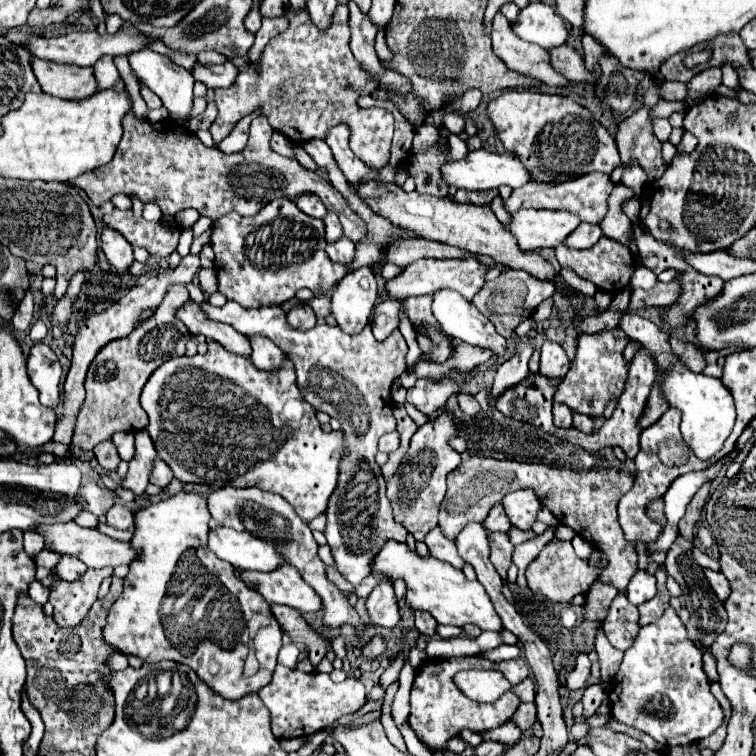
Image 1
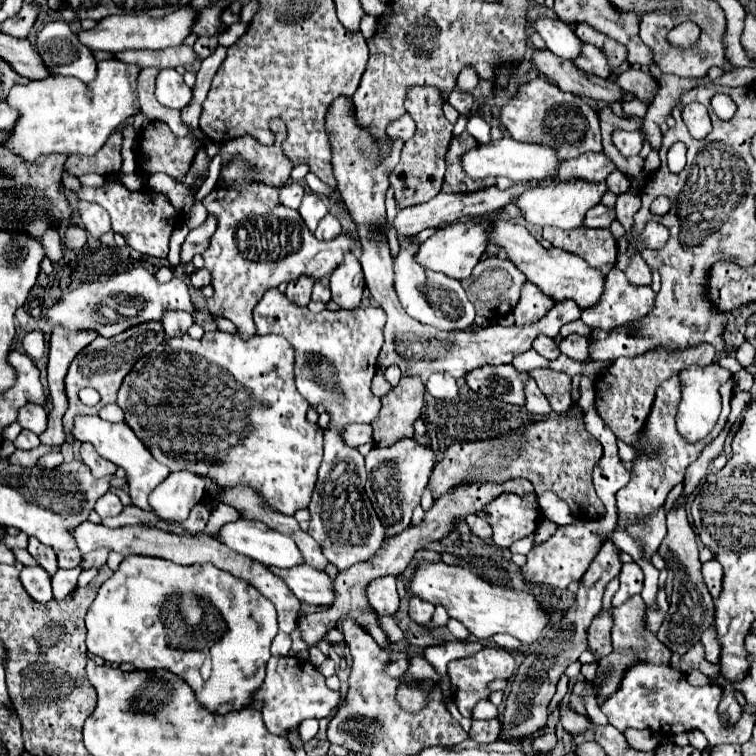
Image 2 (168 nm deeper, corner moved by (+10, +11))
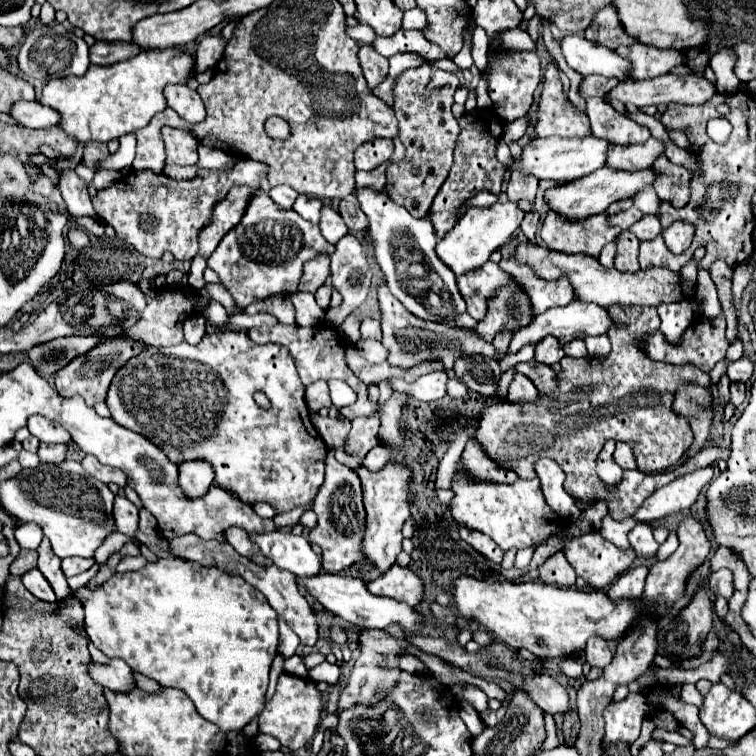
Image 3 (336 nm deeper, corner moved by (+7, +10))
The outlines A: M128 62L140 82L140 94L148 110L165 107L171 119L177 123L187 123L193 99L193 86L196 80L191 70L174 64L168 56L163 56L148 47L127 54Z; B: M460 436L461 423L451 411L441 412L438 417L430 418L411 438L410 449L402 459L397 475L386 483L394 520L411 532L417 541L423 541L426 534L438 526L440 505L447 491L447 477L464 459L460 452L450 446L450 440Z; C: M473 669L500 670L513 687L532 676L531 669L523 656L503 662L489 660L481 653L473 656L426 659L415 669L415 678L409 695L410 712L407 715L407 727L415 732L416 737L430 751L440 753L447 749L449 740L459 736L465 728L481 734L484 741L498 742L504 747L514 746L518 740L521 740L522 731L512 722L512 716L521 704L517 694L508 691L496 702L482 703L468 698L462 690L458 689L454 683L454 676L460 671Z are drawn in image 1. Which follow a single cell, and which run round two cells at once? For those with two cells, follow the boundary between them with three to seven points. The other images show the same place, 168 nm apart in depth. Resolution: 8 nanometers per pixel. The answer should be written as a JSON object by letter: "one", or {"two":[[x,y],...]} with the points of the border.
{"A":{"two":[[140,84],[143,83],[151,89],[163,105]]},"B":"one","C":{"two":[[511,719],[496,727],[481,734]]}}

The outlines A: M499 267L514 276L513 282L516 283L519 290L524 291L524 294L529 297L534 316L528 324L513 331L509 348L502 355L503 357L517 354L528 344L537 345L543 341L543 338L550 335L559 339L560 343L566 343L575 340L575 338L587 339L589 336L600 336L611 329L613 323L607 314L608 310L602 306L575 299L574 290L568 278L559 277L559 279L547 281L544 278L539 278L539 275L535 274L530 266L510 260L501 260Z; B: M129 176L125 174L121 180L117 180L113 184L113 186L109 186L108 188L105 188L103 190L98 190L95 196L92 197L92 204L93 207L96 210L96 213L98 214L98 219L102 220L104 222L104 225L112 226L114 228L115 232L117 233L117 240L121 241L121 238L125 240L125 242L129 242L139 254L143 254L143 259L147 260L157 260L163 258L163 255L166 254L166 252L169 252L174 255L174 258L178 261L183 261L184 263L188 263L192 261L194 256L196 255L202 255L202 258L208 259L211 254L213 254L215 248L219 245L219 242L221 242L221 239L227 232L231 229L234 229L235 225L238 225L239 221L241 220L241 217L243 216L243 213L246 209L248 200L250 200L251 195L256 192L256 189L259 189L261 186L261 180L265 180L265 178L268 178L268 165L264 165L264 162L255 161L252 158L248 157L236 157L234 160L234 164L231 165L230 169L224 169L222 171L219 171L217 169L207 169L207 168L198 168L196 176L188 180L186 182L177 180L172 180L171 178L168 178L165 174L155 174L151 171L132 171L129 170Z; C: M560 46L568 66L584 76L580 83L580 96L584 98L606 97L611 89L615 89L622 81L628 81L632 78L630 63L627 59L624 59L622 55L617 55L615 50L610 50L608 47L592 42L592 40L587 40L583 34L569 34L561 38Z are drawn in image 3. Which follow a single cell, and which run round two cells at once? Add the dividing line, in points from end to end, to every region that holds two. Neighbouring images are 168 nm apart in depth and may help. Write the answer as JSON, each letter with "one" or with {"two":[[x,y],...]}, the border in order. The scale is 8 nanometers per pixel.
{"A":{"two":[[574,299],[565,305],[546,309],[534,316]]},"B":{"two":[[255,189],[247,185],[235,185],[210,209],[209,220],[197,233],[197,254]]},"C":{"two":[[584,76],[590,74],[599,74],[607,77],[614,76],[621,81]]}}

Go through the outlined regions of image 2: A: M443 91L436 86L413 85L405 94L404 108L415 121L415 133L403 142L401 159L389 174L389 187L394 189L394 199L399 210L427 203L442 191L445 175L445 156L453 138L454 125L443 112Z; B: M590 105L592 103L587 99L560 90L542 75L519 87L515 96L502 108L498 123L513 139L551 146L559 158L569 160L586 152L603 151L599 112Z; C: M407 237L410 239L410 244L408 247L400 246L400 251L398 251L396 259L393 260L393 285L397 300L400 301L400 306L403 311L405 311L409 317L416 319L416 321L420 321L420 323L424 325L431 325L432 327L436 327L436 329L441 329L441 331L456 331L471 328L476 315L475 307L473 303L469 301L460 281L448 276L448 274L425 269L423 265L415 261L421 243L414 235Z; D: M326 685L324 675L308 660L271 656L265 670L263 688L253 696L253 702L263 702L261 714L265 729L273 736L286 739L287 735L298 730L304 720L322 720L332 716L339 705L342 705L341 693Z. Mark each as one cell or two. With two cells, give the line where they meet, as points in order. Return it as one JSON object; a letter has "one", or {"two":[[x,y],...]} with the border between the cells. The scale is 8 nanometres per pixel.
{"A":"one","B":"one","C":"one","D":"one"}

